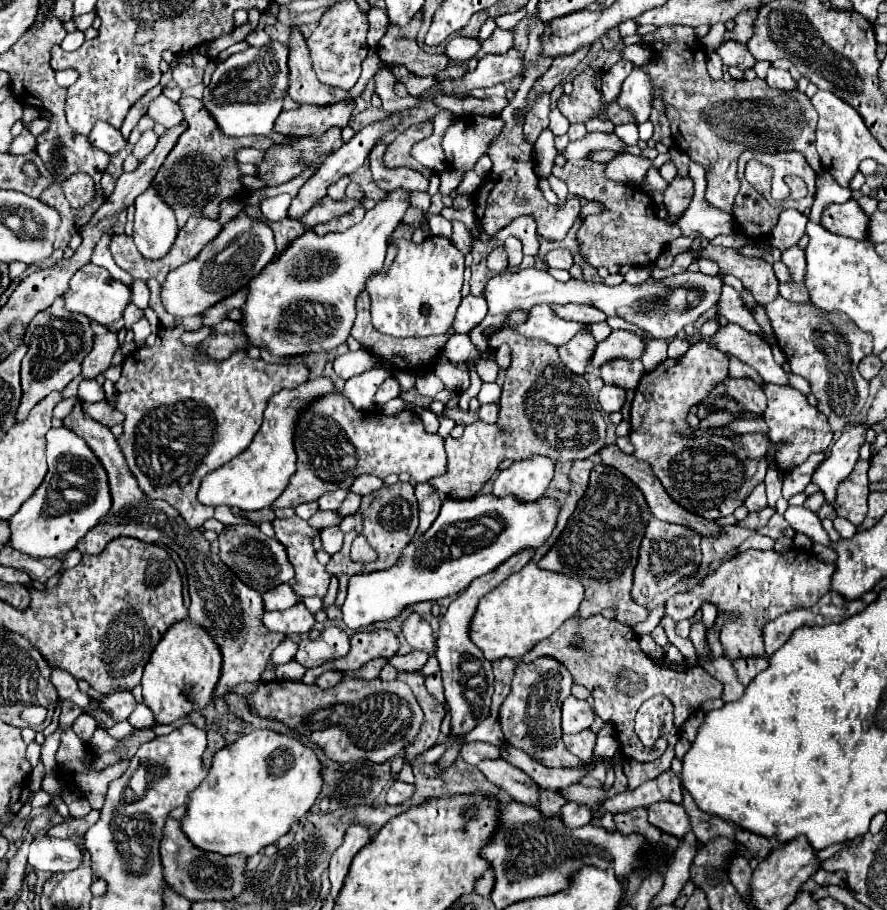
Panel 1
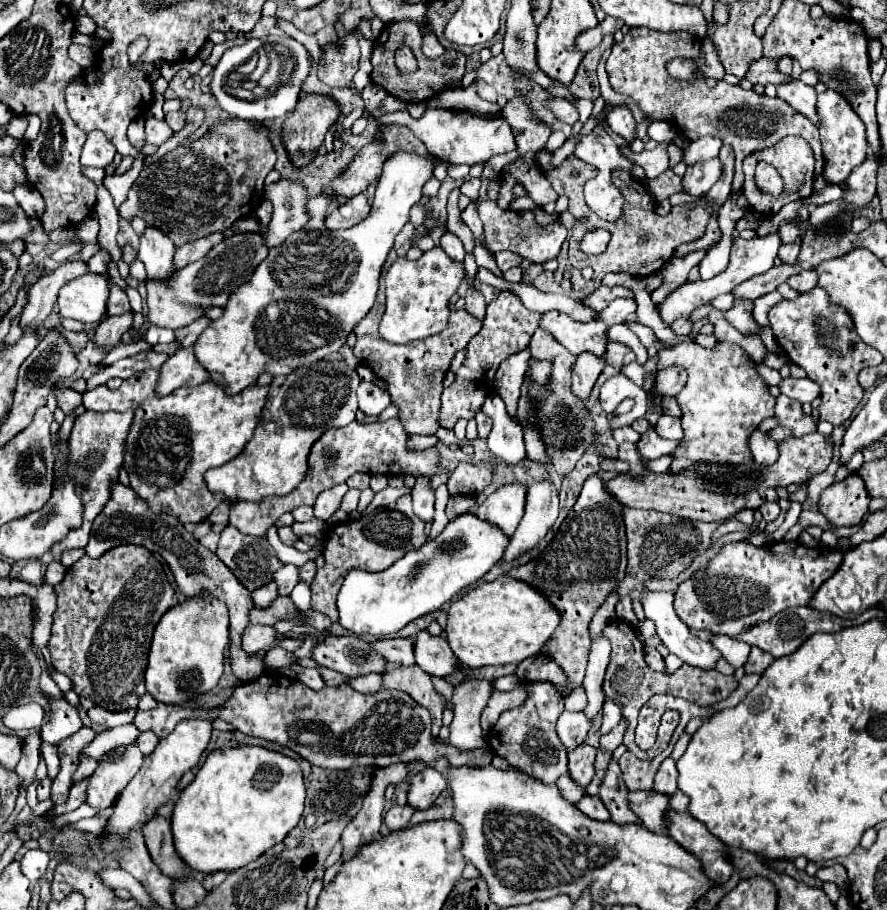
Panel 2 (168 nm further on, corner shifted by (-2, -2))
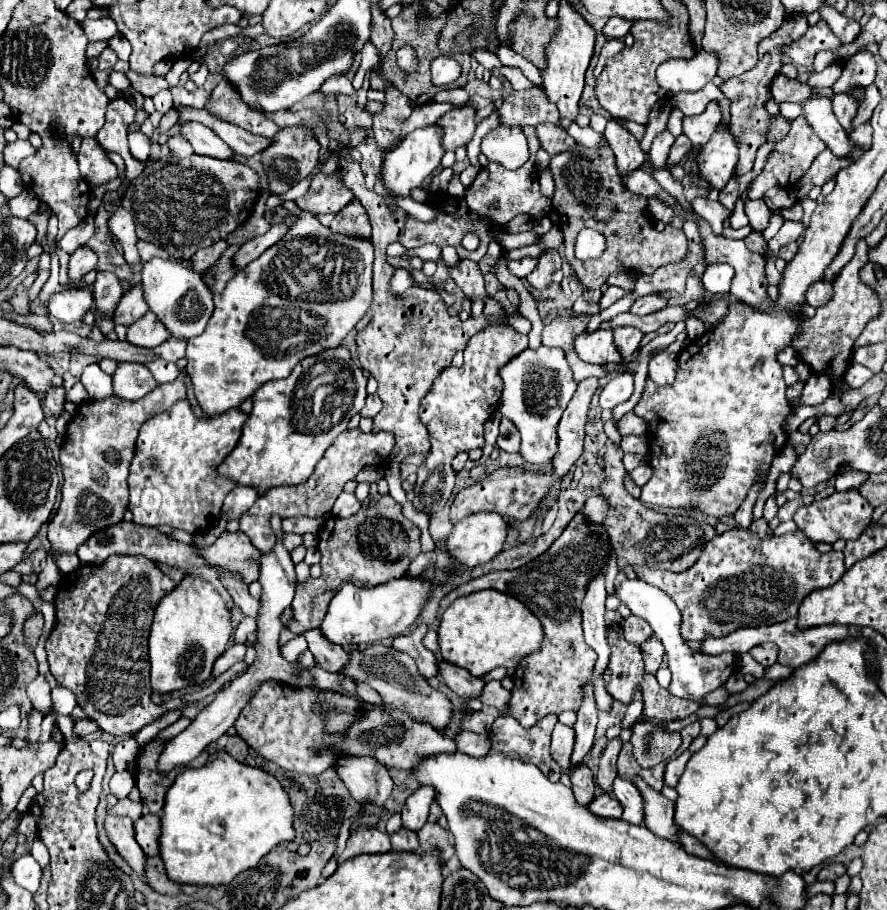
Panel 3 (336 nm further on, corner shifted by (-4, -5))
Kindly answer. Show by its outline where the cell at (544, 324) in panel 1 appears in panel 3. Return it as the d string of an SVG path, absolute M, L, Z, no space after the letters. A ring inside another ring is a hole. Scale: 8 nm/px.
M594 331L594 333L580 333L576 337L576 353L584 363L592 365L606 365L606 363L620 363L622 355L618 353L612 331Z

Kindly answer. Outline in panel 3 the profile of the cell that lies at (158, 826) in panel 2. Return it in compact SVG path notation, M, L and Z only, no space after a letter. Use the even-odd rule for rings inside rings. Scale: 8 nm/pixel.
M144 813L138 821L134 821L134 833L138 845L146 855L158 855L158 837L160 837L160 817L152 813Z

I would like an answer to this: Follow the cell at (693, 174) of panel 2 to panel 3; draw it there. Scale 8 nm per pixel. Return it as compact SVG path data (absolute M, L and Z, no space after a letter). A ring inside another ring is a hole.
M722 121L722 125L698 153L698 175L718 191L726 187L738 161L738 143L730 133L730 121Z

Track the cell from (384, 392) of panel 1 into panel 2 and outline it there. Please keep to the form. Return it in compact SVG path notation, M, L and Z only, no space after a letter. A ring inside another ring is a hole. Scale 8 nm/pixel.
M360 382L358 388L360 410L368 416L378 416L384 408L390 406L390 394L384 388L378 388L374 382Z

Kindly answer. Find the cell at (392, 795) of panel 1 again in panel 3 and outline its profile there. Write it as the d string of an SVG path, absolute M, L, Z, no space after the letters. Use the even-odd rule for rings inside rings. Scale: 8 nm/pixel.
M400 829L398 833L390 835L390 839L392 839L392 851L398 851L398 853L416 853L420 847L418 835L408 829Z

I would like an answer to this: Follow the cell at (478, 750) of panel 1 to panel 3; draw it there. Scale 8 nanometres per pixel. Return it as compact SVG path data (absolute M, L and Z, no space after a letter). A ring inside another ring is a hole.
M462 731L456 737L456 745L460 751L472 755L472 757L482 757L490 751L490 741L488 741L488 733L472 733L470 731Z

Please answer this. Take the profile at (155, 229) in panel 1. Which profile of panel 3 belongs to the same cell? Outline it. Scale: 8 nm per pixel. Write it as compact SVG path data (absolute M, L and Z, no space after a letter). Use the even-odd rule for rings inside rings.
M154 257L148 263L144 263L142 287L150 311L156 313L156 317L160 317L164 327L170 331L170 337L192 339L204 331L214 311L214 303L212 303L212 291L208 289L208 285L204 285L200 273L186 269L174 261L164 261L160 257Z

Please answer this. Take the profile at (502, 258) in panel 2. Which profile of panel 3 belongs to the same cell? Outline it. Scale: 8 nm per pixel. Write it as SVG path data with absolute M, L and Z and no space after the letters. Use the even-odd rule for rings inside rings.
M524 257L518 261L508 261L508 269L512 275L524 279L528 273L532 273L532 269L536 267L536 259L534 257Z

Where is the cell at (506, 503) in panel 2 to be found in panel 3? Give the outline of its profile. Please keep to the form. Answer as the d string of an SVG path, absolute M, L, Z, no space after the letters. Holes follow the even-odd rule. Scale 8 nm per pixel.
M474 513L454 525L446 551L452 557L450 569L474 569L488 563L502 551L508 525L498 513Z

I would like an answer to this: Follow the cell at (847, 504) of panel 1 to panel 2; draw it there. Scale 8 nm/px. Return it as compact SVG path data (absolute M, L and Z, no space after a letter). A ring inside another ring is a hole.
M850 474L846 480L830 484L822 492L818 506L834 526L856 526L866 516L870 500L862 478Z

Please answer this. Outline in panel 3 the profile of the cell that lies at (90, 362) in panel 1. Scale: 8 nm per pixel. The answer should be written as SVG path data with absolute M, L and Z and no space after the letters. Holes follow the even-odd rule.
M134 285L130 291L126 291L114 311L114 323L118 325L132 325L132 321L138 321L148 311L142 285Z

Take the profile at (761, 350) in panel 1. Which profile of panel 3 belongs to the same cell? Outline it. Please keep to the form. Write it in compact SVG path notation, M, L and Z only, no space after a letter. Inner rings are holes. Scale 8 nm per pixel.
M812 373L812 377L808 379L808 383L804 385L800 401L804 405L820 405L820 403L824 403L832 395L832 391L834 391L832 377Z

